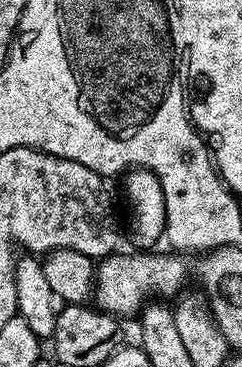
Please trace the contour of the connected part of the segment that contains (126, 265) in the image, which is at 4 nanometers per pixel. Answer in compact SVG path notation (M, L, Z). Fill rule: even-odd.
M133 250L130 256L114 254L96 265L95 304L102 312L118 318L140 313L150 298L176 297L189 280L189 264L184 255L156 256L153 250Z

